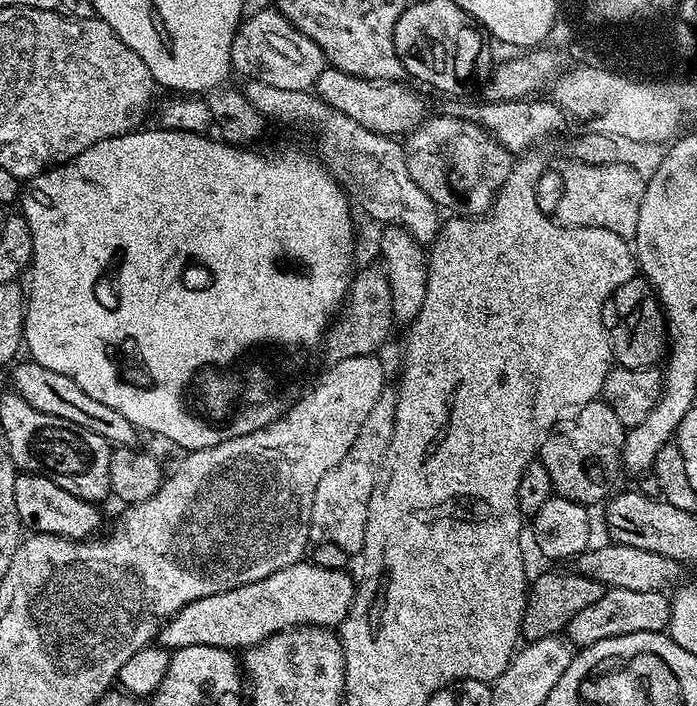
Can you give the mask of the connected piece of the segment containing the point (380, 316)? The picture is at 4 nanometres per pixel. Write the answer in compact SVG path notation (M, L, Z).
M379 263L355 273L348 287L348 295L338 315L329 323L322 341L322 353L328 364L337 364L346 358L358 358L379 353L394 329L390 282Z

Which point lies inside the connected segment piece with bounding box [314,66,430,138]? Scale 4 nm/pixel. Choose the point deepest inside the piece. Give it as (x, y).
(388, 107)

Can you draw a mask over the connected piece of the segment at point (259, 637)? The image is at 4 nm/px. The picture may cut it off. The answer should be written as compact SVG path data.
M311 562L291 564L258 582L190 602L190 606L171 616L160 629L159 643L169 650L186 646L247 650L288 628L335 629L343 624L356 596L357 581L348 574L342 568L326 570L325 566Z

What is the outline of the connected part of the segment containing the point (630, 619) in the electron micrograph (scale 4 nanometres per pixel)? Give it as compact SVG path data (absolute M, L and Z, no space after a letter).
M609 588L586 610L574 614L566 629L566 636L573 645L588 648L594 642L602 642L606 638L618 638L626 634L639 632L664 632L670 622L672 602L663 591L622 590Z

